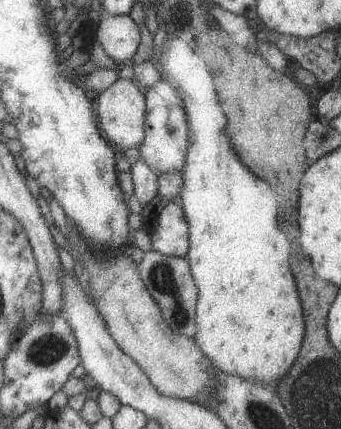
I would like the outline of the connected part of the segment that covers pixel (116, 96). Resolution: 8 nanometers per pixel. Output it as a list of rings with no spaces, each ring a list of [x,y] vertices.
[[[117,78],[101,93],[92,96],[97,124],[103,137],[118,153],[127,148],[138,147],[144,136],[145,100],[143,93],[132,80]]]

